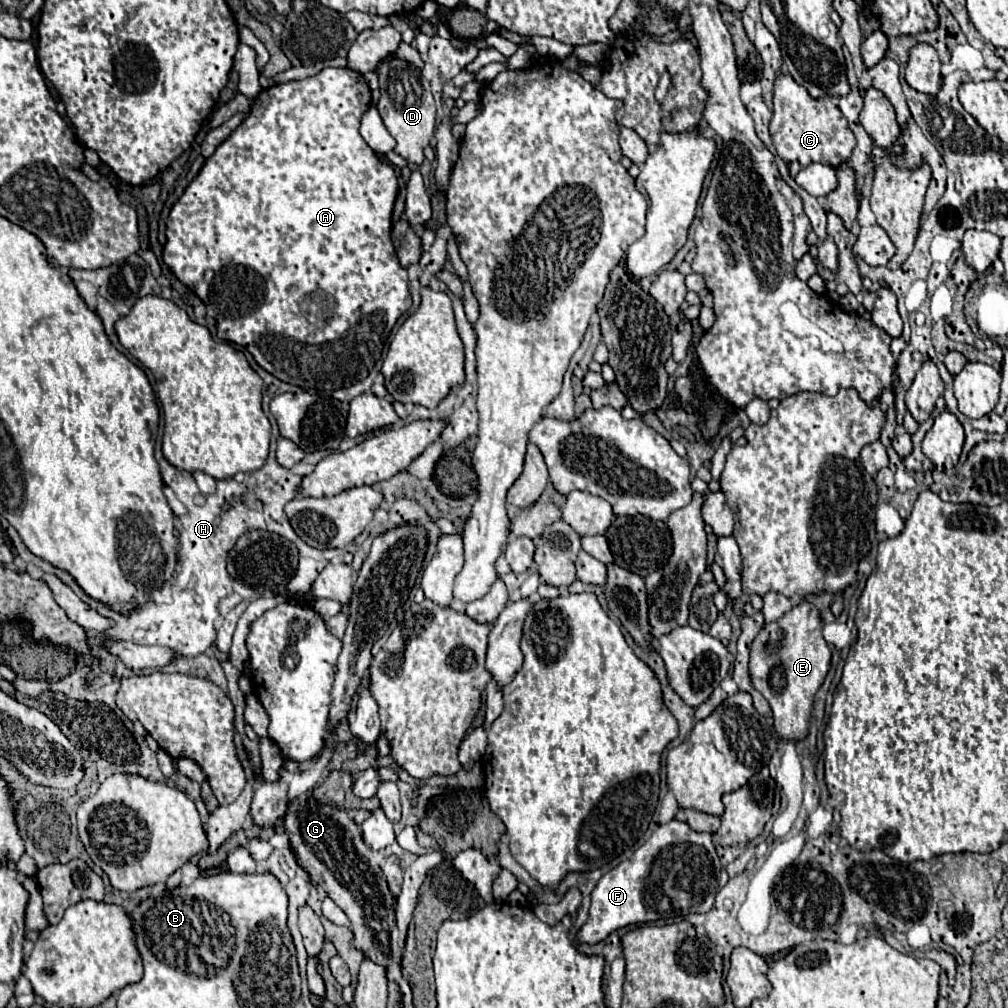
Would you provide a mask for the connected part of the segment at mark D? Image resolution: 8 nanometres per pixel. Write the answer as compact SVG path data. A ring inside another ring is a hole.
M397 57L385 59L377 67L379 85L381 85L381 99L377 103L377 111L387 127L387 131L397 141L395 153L399 153L407 163L421 165L423 163L423 149L431 143L435 131L435 103L429 89L429 81L421 75L417 67Z

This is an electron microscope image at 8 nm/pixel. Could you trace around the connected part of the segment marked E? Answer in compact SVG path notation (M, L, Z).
M801 601L779 621L767 623L751 643L749 675L751 685L769 701L775 721L775 731L783 741L805 739L813 711L813 697L821 687L831 661L831 649L821 635L819 611Z

